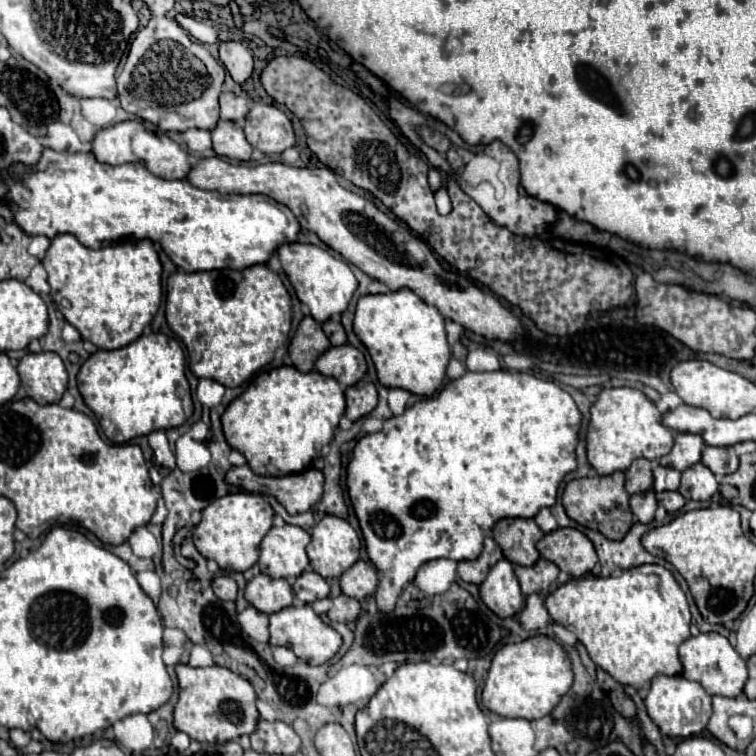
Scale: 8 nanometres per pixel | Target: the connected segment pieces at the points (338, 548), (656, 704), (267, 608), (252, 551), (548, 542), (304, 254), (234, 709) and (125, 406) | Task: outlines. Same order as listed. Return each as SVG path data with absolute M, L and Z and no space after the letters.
M326 515L314 529L308 545L312 569L322 577L340 577L358 561L360 537L352 525L340 517Z
M656 675L652 679L652 687L644 699L648 715L652 717L652 721L660 727L660 731L664 735L670 737L692 737L698 735L700 731L706 729L708 719L712 715L712 699L710 695L704 691L704 687L700 683L688 681L682 675Z
M260 573L252 581L248 581L246 587L246 599L252 607L256 607L262 613L276 613L284 607L292 605L294 593L286 579L270 579L268 575Z
M228 493L212 501L202 511L202 521L194 529L194 545L206 557L214 559L224 571L246 571L250 569L260 555L260 541L270 531L274 519L274 509L260 493Z
M556 529L538 541L538 551L544 559L558 565L560 571L582 577L598 563L592 541L578 529Z
M286 243L278 249L280 263L296 289L298 299L308 305L310 315L318 323L326 323L332 315L340 315L346 311L356 287L358 279L354 277L352 269L342 261L332 257L328 251L312 245L312 243Z
M176 665L176 675L180 681L180 699L174 707L174 727L190 735L196 741L218 741L226 743L238 739L240 735L250 735L258 725L256 693L248 679L238 673L212 665L212 667L190 667Z
M164 333L142 335L122 349L96 351L78 373L78 389L112 443L126 443L156 429L178 427L194 411L184 375L184 351L174 337Z

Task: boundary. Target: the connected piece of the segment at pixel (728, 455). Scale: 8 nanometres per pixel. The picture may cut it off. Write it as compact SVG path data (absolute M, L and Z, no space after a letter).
M704 447L702 463L720 479L738 469L738 455L734 447Z

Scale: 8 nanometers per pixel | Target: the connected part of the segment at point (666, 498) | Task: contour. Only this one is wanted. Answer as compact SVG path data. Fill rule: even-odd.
M662 491L662 493L656 493L656 499L658 503L668 511L668 513L674 513L678 509L684 507L684 497L678 493L678 491Z

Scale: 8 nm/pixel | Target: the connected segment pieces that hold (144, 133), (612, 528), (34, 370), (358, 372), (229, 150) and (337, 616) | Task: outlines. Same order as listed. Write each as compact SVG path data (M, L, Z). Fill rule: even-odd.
M122 121L122 123L116 123L112 127L96 131L96 135L92 139L92 153L94 153L96 161L108 163L108 165L122 165L126 161L142 163L156 177L178 177L178 179L184 179L188 175L190 167L192 167L188 163L186 151L178 143L174 143L166 135L156 135L156 133L148 131L138 121Z
M616 471L606 477L574 479L564 487L564 495L562 495L562 503L570 519L574 519L576 523L588 529L598 529L608 539L622 539L632 527L632 511L628 507L628 501L630 495L624 489L622 471Z
M26 353L18 363L22 387L40 405L58 403L68 387L68 375L58 353Z
M340 345L322 353L322 357L316 361L316 369L322 375L334 377L342 387L350 387L366 375L368 367L364 355L356 347Z
M218 121L212 129L212 149L220 157L250 161L252 147L244 137L244 129L236 121Z
M342 593L342 595L338 595L338 597L334 599L334 605L332 605L332 609L328 611L328 617L330 617L330 621L354 623L354 621L358 619L360 611L362 611L360 603L358 603L356 599L352 599L352 597L348 597L348 595Z

